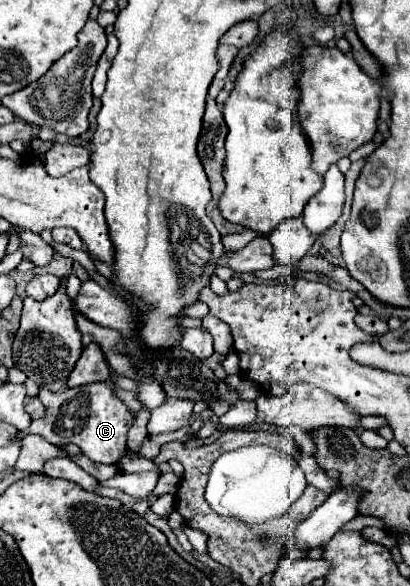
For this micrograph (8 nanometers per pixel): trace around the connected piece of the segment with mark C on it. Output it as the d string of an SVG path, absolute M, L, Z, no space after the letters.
M90 383L76 389L66 389L60 393L40 389L40 401L46 407L46 415L34 419L28 431L18 431L18 439L28 433L44 437L48 443L64 447L76 445L94 463L116 463L126 451L126 433L134 423L128 407L112 393L110 383Z

